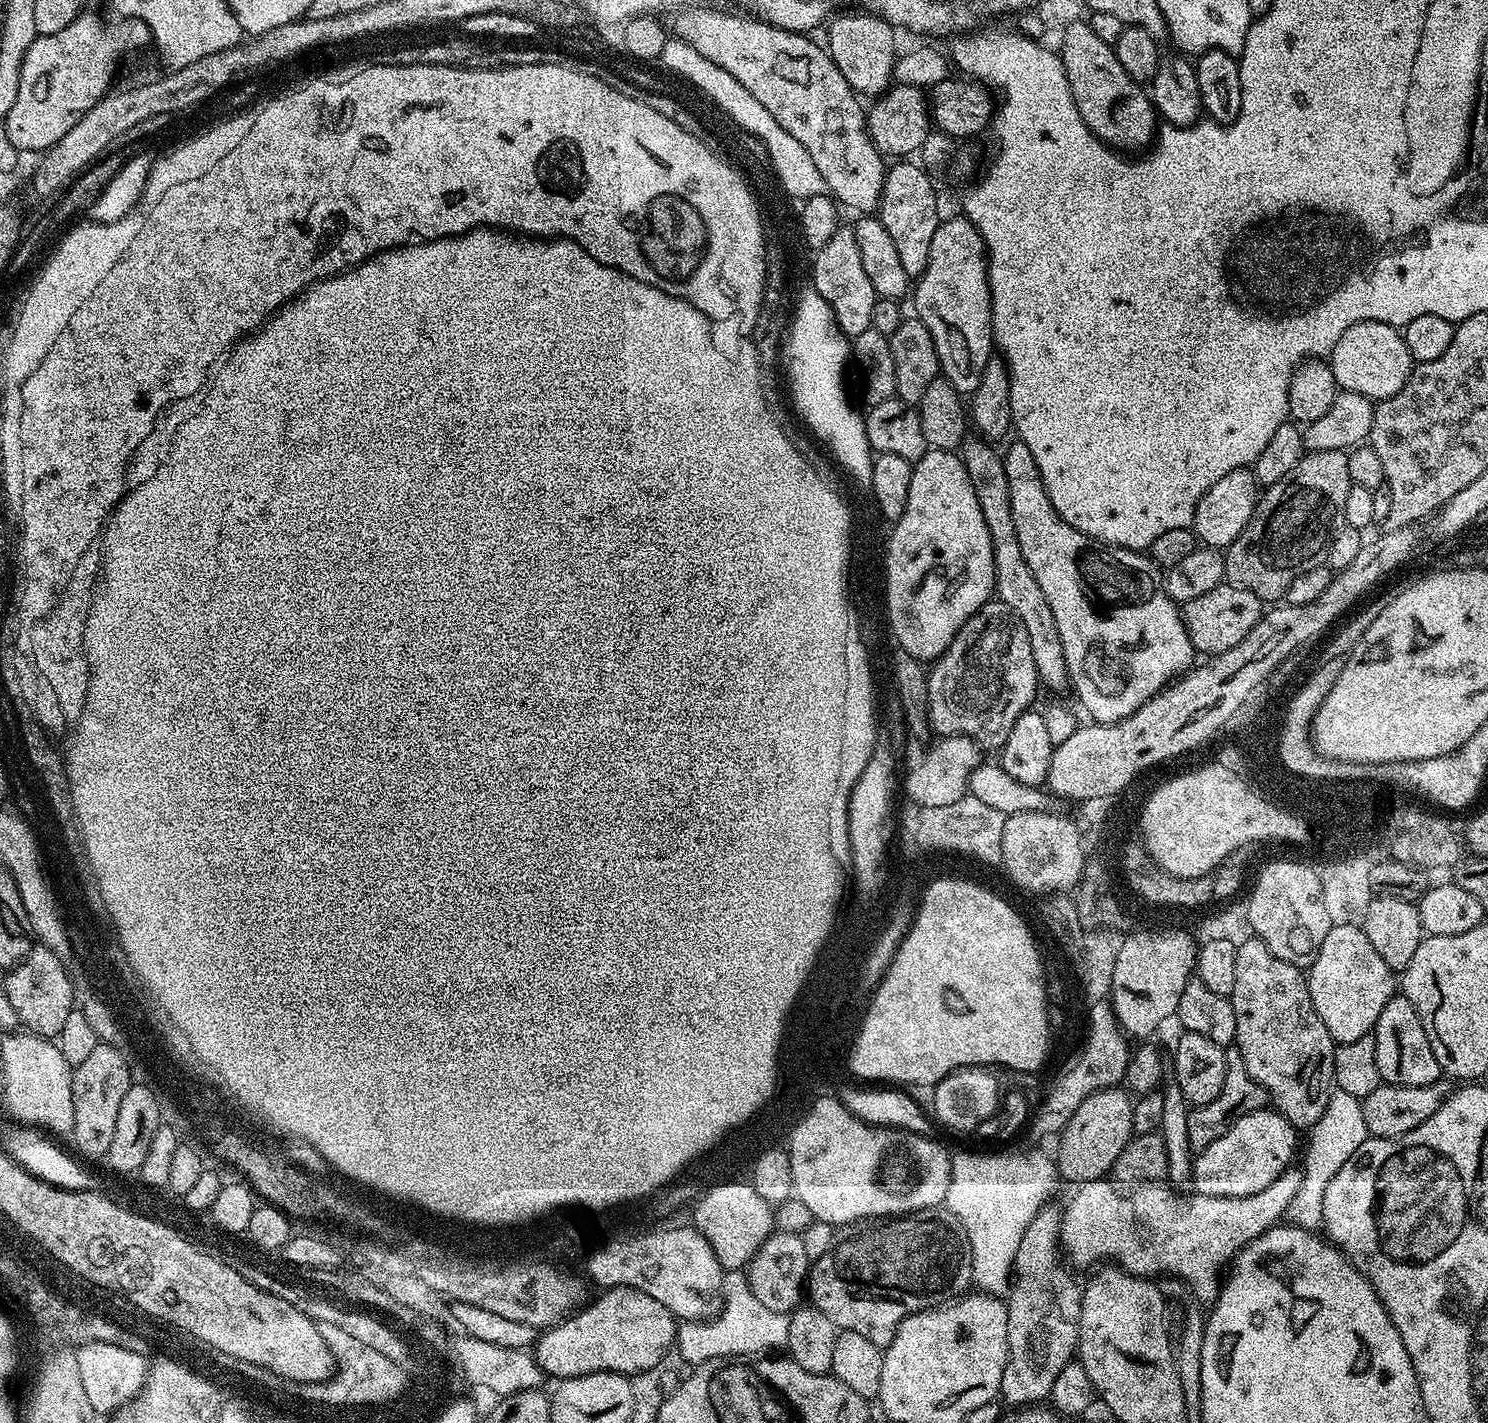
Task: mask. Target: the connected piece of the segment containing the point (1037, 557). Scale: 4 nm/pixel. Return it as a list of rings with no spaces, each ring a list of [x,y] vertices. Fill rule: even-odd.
[[[1013,442],[1009,446],[1008,452],[1003,453],[1004,469],[1006,470],[1006,483],[1010,485],[1010,511],[1014,514],[1014,527],[1018,533],[1018,542],[1022,545],[1022,558],[1026,558],[1026,566],[1034,573],[1034,578],[1038,581],[1038,586],[1042,586],[1042,594],[1046,594],[1046,603],[1050,605],[1050,610],[1054,613],[1054,622],[1058,622],[1058,635],[1062,637],[1062,654],[1066,654],[1066,666],[1068,667],[1068,679],[1071,691],[1076,691],[1076,696],[1080,699],[1080,704],[1089,712],[1091,719],[1098,724],[1113,724],[1130,714],[1134,714],[1140,707],[1151,698],[1156,696],[1162,689],[1168,687],[1181,674],[1189,671],[1193,667],[1194,649],[1188,631],[1184,625],[1184,618],[1181,609],[1169,598],[1164,591],[1161,580],[1162,572],[1151,555],[1144,552],[1135,552],[1129,548],[1119,548],[1113,544],[1105,544],[1102,540],[1095,540],[1082,530],[1074,530],[1070,522],[1066,522],[1054,510],[1054,502],[1046,494],[1046,486],[1038,474],[1038,466],[1034,462],[1034,454],[1030,454],[1030,446],[1019,442]]]

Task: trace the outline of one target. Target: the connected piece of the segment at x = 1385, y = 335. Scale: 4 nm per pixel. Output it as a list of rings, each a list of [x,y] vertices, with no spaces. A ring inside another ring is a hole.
[[[1367,320],[1358,322],[1338,338],[1330,357],[1337,389],[1362,394],[1379,402],[1398,394],[1412,376],[1414,361],[1404,341],[1403,331],[1389,324]]]

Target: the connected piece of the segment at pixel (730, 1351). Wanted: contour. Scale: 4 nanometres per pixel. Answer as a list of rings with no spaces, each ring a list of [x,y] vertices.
[[[728,1270],[724,1272],[724,1307],[710,1320],[684,1322],[679,1325],[676,1344],[680,1356],[689,1360],[689,1365],[704,1364],[719,1356],[751,1357],[764,1354],[769,1350],[780,1350],[788,1342],[788,1316],[782,1312],[769,1310],[754,1298],[750,1290],[748,1277],[743,1271]]]

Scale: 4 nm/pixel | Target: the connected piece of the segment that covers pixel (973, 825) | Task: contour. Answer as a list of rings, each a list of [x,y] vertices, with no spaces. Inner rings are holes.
[[[965,795],[958,802],[952,802],[950,806],[926,806],[907,805],[907,809],[901,811],[904,818],[904,850],[910,856],[929,852],[931,856],[937,855],[938,852],[956,852],[970,856],[984,864],[996,867],[1002,862],[1001,858],[1001,842],[1002,830],[1004,829],[1005,816],[993,807],[986,806],[980,800],[973,796]]]

